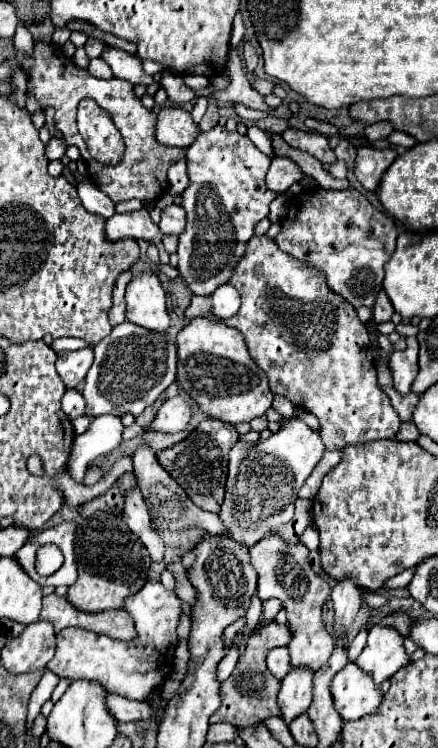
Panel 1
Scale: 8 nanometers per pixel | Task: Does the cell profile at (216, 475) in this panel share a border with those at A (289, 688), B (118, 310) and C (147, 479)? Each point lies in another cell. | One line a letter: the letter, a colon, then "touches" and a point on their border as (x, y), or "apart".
A: apart
B: apart
C: touches (182, 487)

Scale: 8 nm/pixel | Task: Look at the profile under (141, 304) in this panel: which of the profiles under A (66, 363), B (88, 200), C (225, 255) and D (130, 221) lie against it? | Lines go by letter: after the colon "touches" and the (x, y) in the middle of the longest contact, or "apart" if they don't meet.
A: apart
B: apart
C: apart
D: apart

